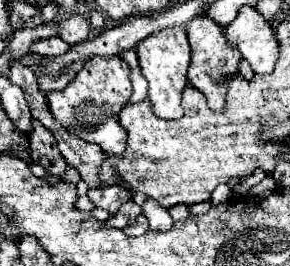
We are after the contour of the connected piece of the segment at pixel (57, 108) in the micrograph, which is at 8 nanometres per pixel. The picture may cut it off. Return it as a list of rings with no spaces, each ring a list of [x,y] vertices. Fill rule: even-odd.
[[[95,56],[89,62],[85,62],[85,66],[77,72],[77,76],[59,92],[51,90],[45,94],[47,104],[51,114],[55,116],[55,120],[65,126],[69,132],[77,134],[81,132],[83,136],[87,136],[87,132],[91,132],[91,126],[87,130],[73,124],[75,120],[95,120],[97,128],[93,126],[93,132],[97,132],[97,144],[102,150],[108,154],[122,155],[126,148],[127,133],[119,124],[119,112],[121,106],[125,106],[129,102],[133,88],[131,88],[131,80],[129,80],[129,66],[125,60],[121,60],[119,56],[113,58],[101,58]]]

